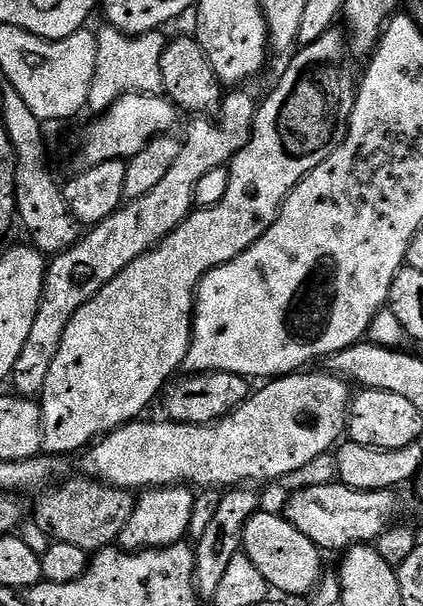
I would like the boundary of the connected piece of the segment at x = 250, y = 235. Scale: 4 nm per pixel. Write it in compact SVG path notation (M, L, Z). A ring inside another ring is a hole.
M337 29L328 31L323 33L323 37L319 37L319 41L304 44L300 48L301 52L290 61L289 68L282 73L277 88L265 100L263 98L260 100L253 120L253 130L249 142L246 143L243 150L233 156L228 164L229 184L223 201L219 201L219 205L214 207L194 210L193 214L188 215L170 235L162 239L156 247L143 253L135 261L131 261L131 265L127 265L127 269L120 271L107 285L103 285L103 289L99 289L99 293L95 297L91 297L91 301L87 301L73 314L63 337L59 341L55 361L51 361L51 369L47 369L47 381L39 396L41 416L43 417L43 445L41 449L44 454L58 457L57 455L69 455L72 451L79 450L78 452L80 452L82 449L88 448L94 441L108 435L110 431L116 431L117 428L125 426L126 423L140 420L144 416L141 414L152 405L153 398L156 395L158 398L170 380L180 372L177 370L182 370L185 358L189 355L189 343L193 339L193 308L201 278L213 267L231 262L235 257L243 254L248 247L255 245L255 241L259 241L259 237L263 237L263 233L267 233L267 229L277 220L277 215L281 212L281 207L289 198L290 193L345 140L345 134L349 131L349 119L353 116L353 106L357 100L358 84L355 82L355 75L353 79L353 67L349 64L349 59L351 60L349 44L346 36L342 32L340 35L339 31Z

